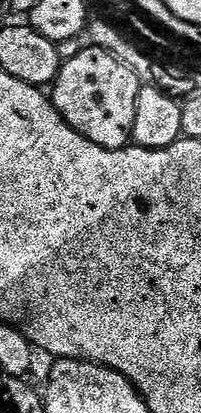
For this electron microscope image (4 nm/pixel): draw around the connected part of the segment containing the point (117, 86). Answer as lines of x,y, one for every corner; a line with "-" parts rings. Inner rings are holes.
89,44
75,56
64,59
59,76
51,84
55,108
75,132
87,136
99,148
123,150
133,142
135,104
143,85
142,75
101,47

